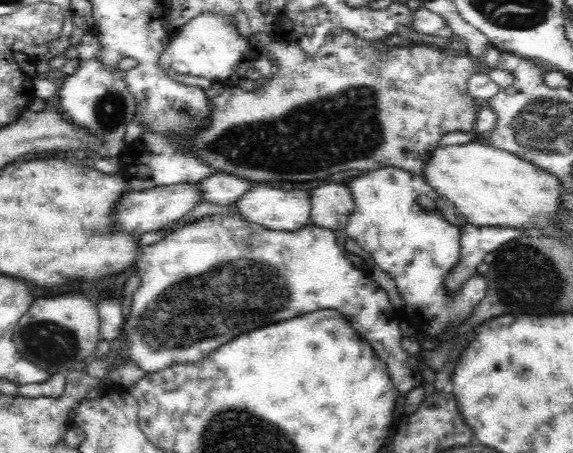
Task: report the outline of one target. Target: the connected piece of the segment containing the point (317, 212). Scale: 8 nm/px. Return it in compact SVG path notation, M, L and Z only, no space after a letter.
M326 183L309 191L309 221L314 225L344 230L353 212L353 199L345 185Z

